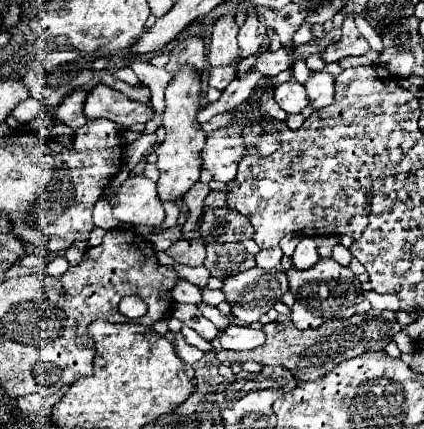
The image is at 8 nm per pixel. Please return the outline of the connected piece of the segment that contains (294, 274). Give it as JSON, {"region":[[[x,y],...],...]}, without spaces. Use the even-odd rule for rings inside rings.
{"region":[[[282,256],[280,264],[282,264],[282,270],[288,274],[290,292],[296,298],[296,302],[292,306],[292,322],[300,330],[316,328],[332,318],[342,318],[346,310],[350,310],[362,302],[362,288],[360,288],[356,274],[348,266],[342,266],[342,264],[334,262],[332,258],[320,260],[310,270],[296,270],[292,266],[290,256]]]}

